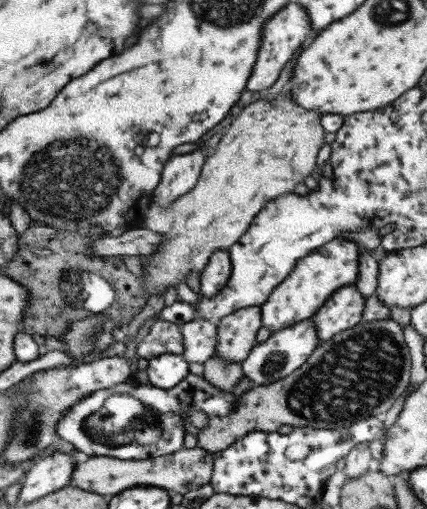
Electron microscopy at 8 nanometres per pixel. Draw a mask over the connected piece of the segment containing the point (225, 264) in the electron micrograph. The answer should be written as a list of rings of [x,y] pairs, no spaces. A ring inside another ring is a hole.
[[[227,250],[216,251],[212,256],[209,256],[209,262],[200,272],[200,294],[205,297],[213,297],[220,293],[225,288],[231,271],[231,258]]]

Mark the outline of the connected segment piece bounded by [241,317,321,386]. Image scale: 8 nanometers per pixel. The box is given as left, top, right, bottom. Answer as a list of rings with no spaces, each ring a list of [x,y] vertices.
[[[313,317],[297,322],[291,327],[276,330],[270,334],[268,340],[252,347],[248,356],[241,362],[243,374],[258,386],[272,384],[272,382],[284,378],[300,368],[316,350],[320,342]]]

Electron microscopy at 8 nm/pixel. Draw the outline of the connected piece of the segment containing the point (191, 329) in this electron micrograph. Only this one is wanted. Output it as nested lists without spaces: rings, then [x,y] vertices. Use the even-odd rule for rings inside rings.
[[[194,319],[181,325],[181,333],[184,339],[182,356],[191,362],[205,363],[213,354],[217,345],[217,325],[213,322]]]

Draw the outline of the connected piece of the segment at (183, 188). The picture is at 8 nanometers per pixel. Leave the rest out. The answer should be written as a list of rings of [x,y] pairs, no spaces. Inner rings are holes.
[[[203,147],[191,153],[172,156],[167,160],[161,170],[161,179],[154,189],[151,201],[166,208],[178,196],[191,191],[210,153],[209,148]]]

